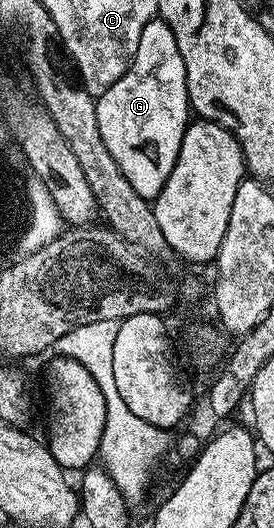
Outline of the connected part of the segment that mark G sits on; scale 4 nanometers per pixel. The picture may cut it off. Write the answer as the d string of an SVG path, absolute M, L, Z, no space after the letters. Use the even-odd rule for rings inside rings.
M154 19L143 27L133 64L125 76L96 98L96 103L99 131L111 159L139 195L157 198L179 159L185 128L191 120L183 55L179 55L179 43L175 43L166 21Z

